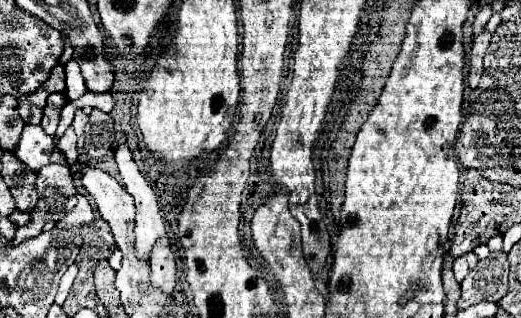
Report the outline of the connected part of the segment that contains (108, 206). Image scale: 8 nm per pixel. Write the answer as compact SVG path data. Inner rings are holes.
M79 163L79 171L83 177L83 185L87 193L93 197L101 217L111 225L111 233L115 237L117 247L123 253L123 261L131 261L135 257L135 205L129 193L105 171L95 169L91 165Z

